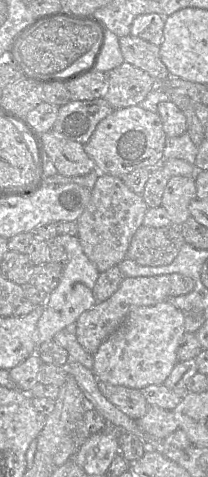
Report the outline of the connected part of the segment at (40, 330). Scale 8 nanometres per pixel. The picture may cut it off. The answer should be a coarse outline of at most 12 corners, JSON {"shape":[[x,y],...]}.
{"shape":[[57,235],[67,262],[34,334],[54,339],[96,304],[100,272],[78,236]]}

